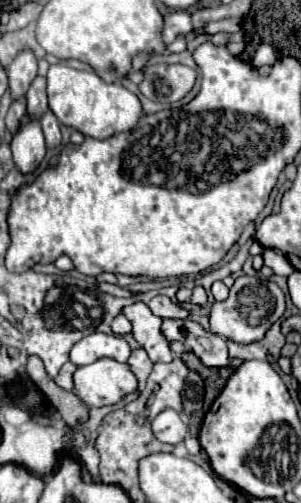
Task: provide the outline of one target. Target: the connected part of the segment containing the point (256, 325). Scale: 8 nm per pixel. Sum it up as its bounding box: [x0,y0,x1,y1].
[209,275,285,345]

